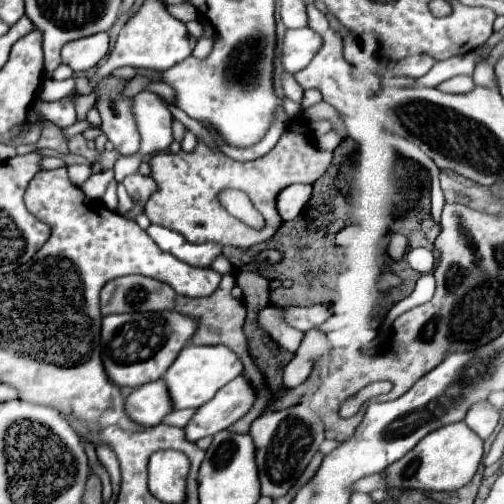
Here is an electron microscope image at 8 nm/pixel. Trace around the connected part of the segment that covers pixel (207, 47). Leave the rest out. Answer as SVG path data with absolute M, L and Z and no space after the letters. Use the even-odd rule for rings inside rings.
M202 22L202 24L204 24L204 36L198 40L198 44L196 44L194 52L192 52L192 56L200 58L200 60L208 58L208 54L212 52L212 34L214 34L214 30L212 30L212 26L208 22Z

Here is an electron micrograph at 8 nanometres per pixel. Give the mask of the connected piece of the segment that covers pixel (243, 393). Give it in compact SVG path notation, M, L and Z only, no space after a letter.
M244 376L234 378L210 402L198 408L198 412L184 428L186 438L190 442L196 442L204 436L214 436L216 432L230 428L234 422L248 414L254 400L256 390L252 388L252 384Z

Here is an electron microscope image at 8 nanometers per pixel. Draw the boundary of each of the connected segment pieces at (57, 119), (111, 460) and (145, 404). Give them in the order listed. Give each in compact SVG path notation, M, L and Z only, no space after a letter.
M76 96L58 100L58 102L44 102L37 100L27 113L27 120L36 122L50 122L58 128L68 128L76 122L76 106L74 106Z
M100 444L96 448L96 454L98 454L98 460L106 466L106 470L110 472L110 478L112 478L112 488L116 490L116 494L120 492L120 468L118 468L118 458L116 454L110 450L110 446L104 446Z
M162 378L136 388L126 402L128 416L142 426L160 424L162 418L172 410L174 406L172 400L168 398L168 388L164 386Z

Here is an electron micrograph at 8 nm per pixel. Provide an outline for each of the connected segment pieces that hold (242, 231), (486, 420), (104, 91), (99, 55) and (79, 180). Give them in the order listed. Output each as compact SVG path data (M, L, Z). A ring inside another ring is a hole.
M302 118L292 120L278 144L266 156L252 162L236 162L222 154L218 148L212 148L204 140L198 140L198 146L192 152L180 150L176 154L162 152L152 156L150 178L156 182L158 188L156 194L148 198L144 212L148 214L150 222L180 232L192 244L204 244L214 240L222 242L224 246L250 248L258 242L272 238L282 224L276 212L276 194L294 182L314 184L326 172L330 162L332 152L316 146L308 124ZM226 188L238 188L250 196L254 208L264 216L264 228L254 230L226 212L226 208L218 200L218 194Z
M478 402L476 406L470 408L470 412L464 418L468 428L474 430L482 440L486 440L494 432L498 420L500 414L490 406L490 402Z
M104 76L98 80L94 92L98 94L96 102L96 110L100 112L100 118L102 118L102 130L106 134L106 138L114 144L114 148L124 154L124 156L132 156L138 152L140 148L140 134L136 130L136 120L132 118L132 98L124 98L122 92L124 92L126 84L122 78L116 78L116 76Z
M94 34L80 38L80 42L68 42L62 50L62 62L74 72L84 72L96 66L108 54L108 34Z
M68 166L68 176L70 176L70 182L76 184L76 186L82 186L92 174L92 168L90 166Z

